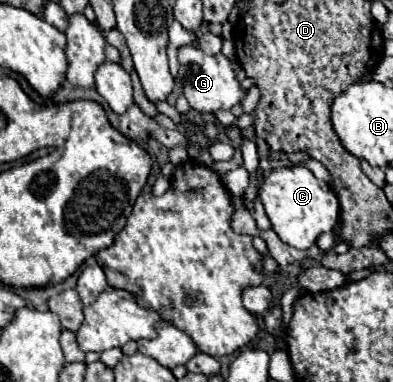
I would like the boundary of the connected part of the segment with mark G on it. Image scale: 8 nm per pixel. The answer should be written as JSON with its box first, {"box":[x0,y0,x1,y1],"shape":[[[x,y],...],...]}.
{"box":[177,45,245,113],"shape":[[[183,45],[177,51],[179,59],[179,79],[183,83],[183,95],[189,101],[191,109],[197,113],[215,113],[217,109],[231,109],[233,105],[241,103],[245,91],[235,79],[231,61],[225,55],[207,55],[197,45]]]}

